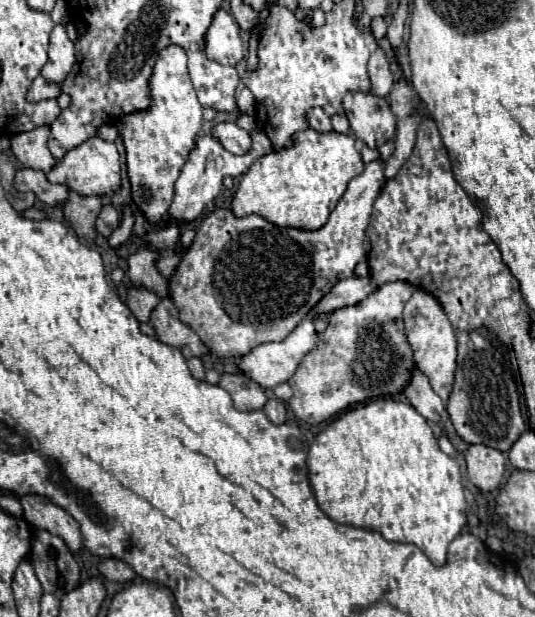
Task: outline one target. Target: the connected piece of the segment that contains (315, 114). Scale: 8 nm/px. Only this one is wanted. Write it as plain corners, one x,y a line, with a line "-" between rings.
311,109
309,111
309,125
311,125
311,129
315,129
319,133
331,133
333,131
331,119
323,109

